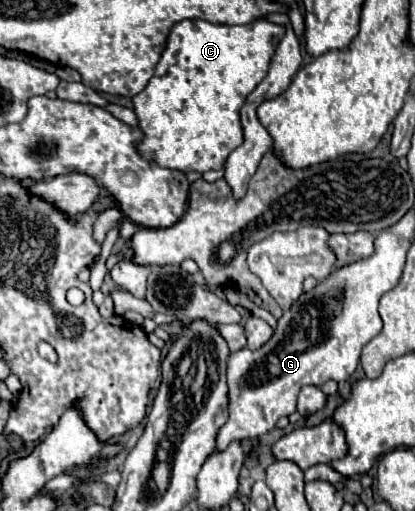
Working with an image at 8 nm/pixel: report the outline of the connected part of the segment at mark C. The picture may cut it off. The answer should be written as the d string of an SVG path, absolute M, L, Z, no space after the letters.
M185 19L177 23L169 33L167 47L159 59L155 75L147 87L133 97L139 127L145 133L145 139L139 143L139 153L145 159L153 159L161 167L183 173L221 169L229 153L243 143L239 111L247 95L267 75L275 45L279 45L283 33L283 25L275 25L267 19L257 19L249 25L213 25L203 19Z

